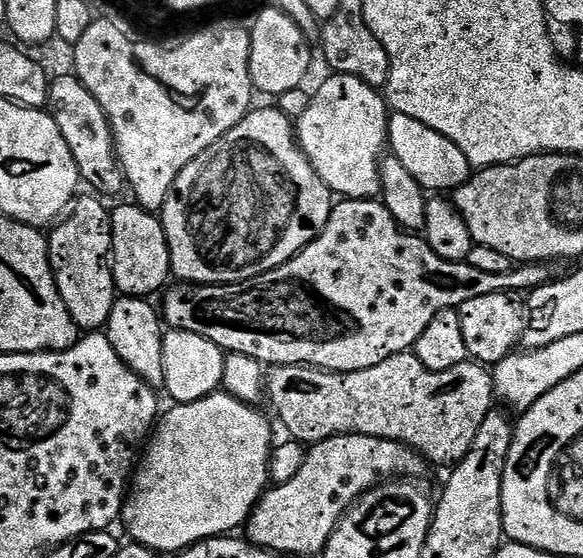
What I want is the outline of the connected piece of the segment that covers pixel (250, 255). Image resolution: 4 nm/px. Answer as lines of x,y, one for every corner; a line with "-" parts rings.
274,106
272,108
255,107
236,126
232,126
232,130
228,130
228,134
224,134
224,138
212,142
212,146
208,146
208,150
204,150
204,154
200,154
200,158
188,162
188,166
184,166
180,178
176,178
176,182
164,202
160,219
168,238
170,267
173,275
179,276
177,278
179,281
191,284
242,284
245,280
254,280
258,276
263,276
265,272
271,272
273,268
279,268
284,262
288,262
295,254
309,246
324,230
330,217
331,207
330,188
322,181
320,174
312,166
312,162
308,162
308,158
298,145
296,128
291,117
286,116

